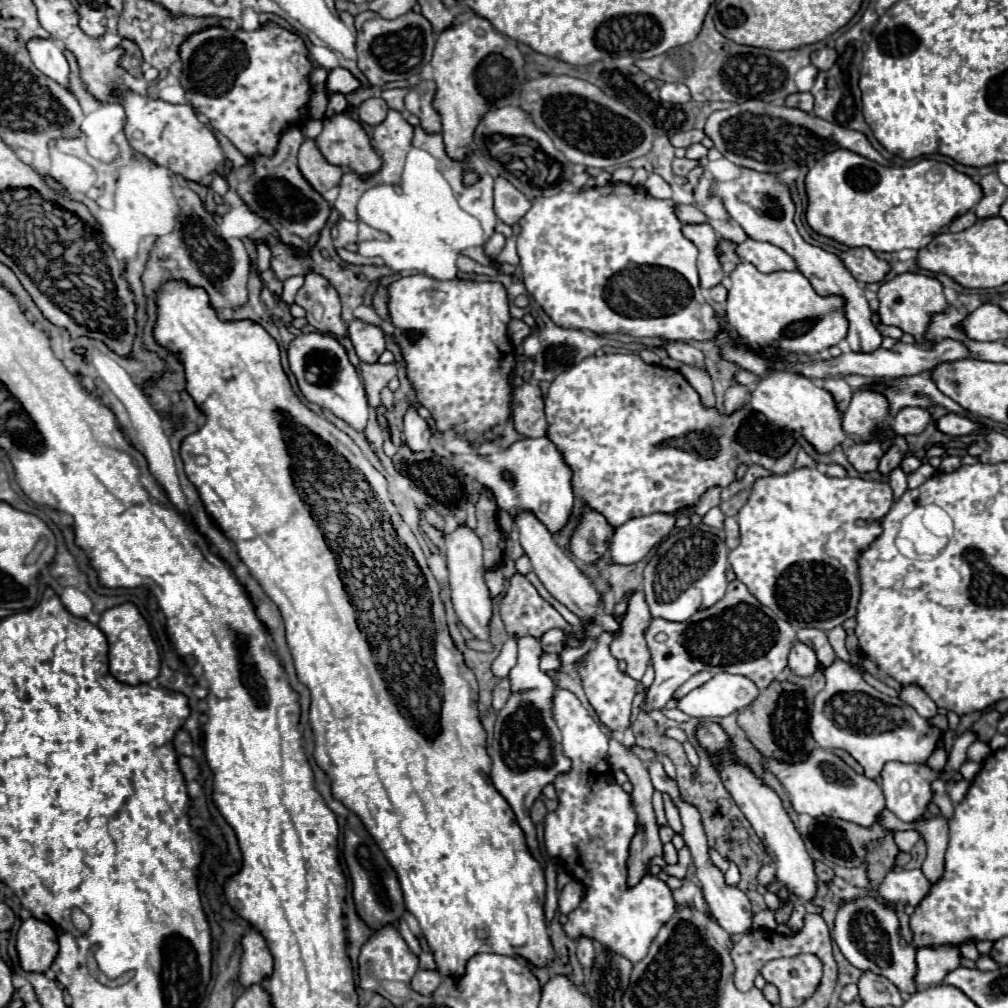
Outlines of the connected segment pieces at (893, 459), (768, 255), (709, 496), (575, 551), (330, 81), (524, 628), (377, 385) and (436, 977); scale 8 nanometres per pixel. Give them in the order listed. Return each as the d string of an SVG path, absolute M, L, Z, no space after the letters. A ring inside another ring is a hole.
M896 437L896 441L894 441L894 445L884 453L884 457L880 459L880 467L878 467L878 471L880 471L880 475L890 475L898 465L900 465L900 459L904 457L904 453L908 451L908 447L906 447L906 441L904 441L904 437Z
M746 239L744 243L738 245L736 251L744 261L756 265L756 269L760 269L762 273L774 273L778 269L786 269L786 271L798 269L796 261L786 251L764 241Z
M714 487L714 489L706 491L706 493L700 497L700 501L698 501L698 505L694 507L694 511L696 511L696 515L704 517L712 507L718 507L720 503L722 503L722 499L720 499L720 489Z
M588 509L570 539L570 553L578 561L592 565L608 551L606 543L610 539L610 533L612 527L606 523L606 519L600 513Z
M336 67L336 69L330 69L328 71L328 79L326 79L326 91L328 95L334 95L334 93L352 93L354 89L358 89L360 83L358 79L348 71L348 69L342 69L342 67Z
M518 573L508 581L506 593L498 599L498 603L502 621L506 623L510 635L540 637L544 631L552 627L570 631L562 615L538 595L534 585L526 577Z
M362 361L360 363L360 371L362 371L366 393L368 393L368 403L372 407L378 407L380 405L380 391L382 391L382 387L388 385L388 381L392 377L396 377L398 365L396 363L388 363L388 365L380 365L380 363L366 365Z
M418 969L414 979L412 979L412 989L416 993L422 995L430 995L438 989L438 985L442 983L442 977L438 971L430 971L430 969Z

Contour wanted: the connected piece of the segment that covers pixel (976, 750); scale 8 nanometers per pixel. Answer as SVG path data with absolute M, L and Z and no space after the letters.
M974 743L972 747L968 747L968 753L966 753L966 757L968 757L968 761L978 761L978 763L982 763L988 755L990 755L992 751L990 751L990 747L986 745L986 743Z

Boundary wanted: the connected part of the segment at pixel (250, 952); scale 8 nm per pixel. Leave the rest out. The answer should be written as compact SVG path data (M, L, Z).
M258 931L248 933L242 939L244 955L240 961L240 983L248 989L250 985L262 983L270 977L274 969L274 959L270 955L270 949L264 941L264 937Z

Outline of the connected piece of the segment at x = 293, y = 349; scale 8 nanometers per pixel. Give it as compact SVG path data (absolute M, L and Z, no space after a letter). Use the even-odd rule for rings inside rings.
M322 333L298 335L288 347L288 361L302 395L310 403L316 403L322 409L332 411L336 417L344 419L356 431L364 431L368 421L368 403L364 397L366 393L362 389L356 369L348 361L344 347L334 335L322 335Z

